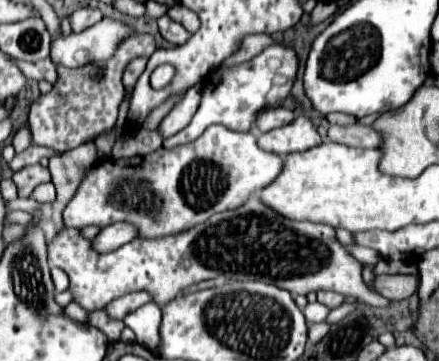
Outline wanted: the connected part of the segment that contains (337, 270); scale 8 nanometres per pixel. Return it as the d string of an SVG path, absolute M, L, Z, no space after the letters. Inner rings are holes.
M251 195L241 207L233 211L215 213L211 219L191 227L189 231L167 235L167 237L157 237L157 239L137 237L111 253L97 253L91 239L81 235L81 229L63 227L49 245L49 261L55 267L61 267L69 275L69 281L71 281L69 289L75 295L75 303L79 303L87 311L105 309L113 299L123 297L133 291L143 291L143 289L155 297L155 303L165 305L171 299L175 299L181 291L185 291L187 287L199 281L205 281L205 279L215 279L219 275L223 275L225 279L237 279L237 281L255 279L255 281L271 283L281 289L287 289L293 295L307 295L311 291L331 289L331 291L351 295L357 301L365 301L375 307L387 307L391 303L385 297L371 293L367 289L367 285L361 279L363 267L335 239L333 227L325 223L285 219L283 215L277 215L277 211L271 211L269 205L261 203L259 195Z

